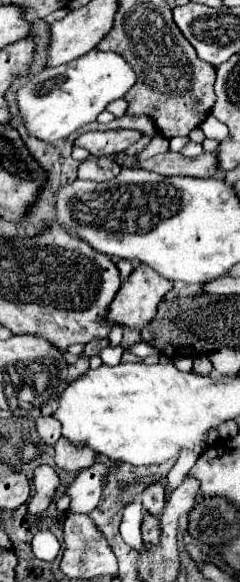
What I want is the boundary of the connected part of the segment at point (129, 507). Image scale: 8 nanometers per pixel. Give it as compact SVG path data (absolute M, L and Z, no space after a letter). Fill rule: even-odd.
M133 501L125 505L125 513L123 513L123 521L121 521L121 535L123 539L133 547L133 549L141 552L145 550L141 545L141 521L143 521L143 505L141 501Z

